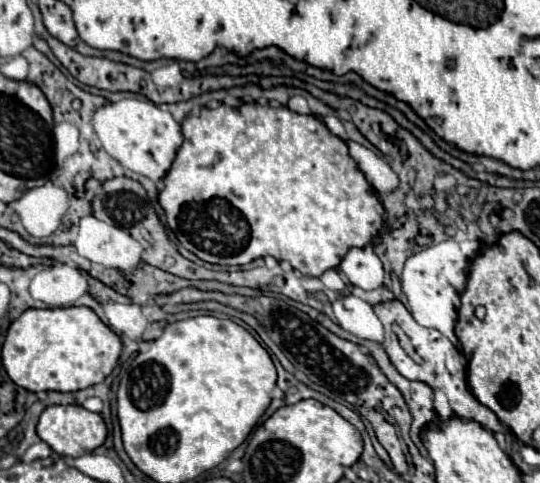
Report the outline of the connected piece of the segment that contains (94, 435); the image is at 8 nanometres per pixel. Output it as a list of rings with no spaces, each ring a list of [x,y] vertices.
[[[68,404],[68,406],[48,406],[42,414],[40,414],[40,422],[38,422],[38,436],[60,456],[82,456],[86,452],[96,450],[98,446],[104,444],[106,440],[106,424],[102,420],[100,414],[90,412],[78,404]]]

